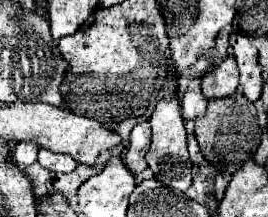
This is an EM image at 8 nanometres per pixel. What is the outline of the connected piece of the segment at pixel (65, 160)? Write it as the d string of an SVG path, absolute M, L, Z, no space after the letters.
M39 149L37 163L49 171L61 171L61 173L69 173L77 167L77 161L73 157L63 153L51 153L47 149Z

